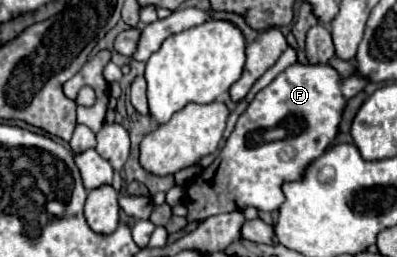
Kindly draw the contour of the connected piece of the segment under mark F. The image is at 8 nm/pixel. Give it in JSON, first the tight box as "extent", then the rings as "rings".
{"extent":[186,62,369,222],"rings":[[[294,62],[284,72],[280,72],[266,88],[262,88],[248,108],[238,116],[236,126],[232,134],[228,136],[224,148],[218,152],[214,166],[216,170],[208,174],[200,174],[196,180],[192,180],[186,186],[186,222],[194,220],[206,220],[208,216],[220,214],[220,212],[232,212],[232,210],[244,210],[248,206],[254,206],[264,212],[274,212],[284,202],[282,186],[286,182],[296,182],[304,176],[306,168],[320,158],[326,148],[334,142],[338,134],[338,126],[342,120],[342,110],[346,102],[358,94],[369,83],[366,78],[357,75],[348,76],[346,82],[340,82],[340,74],[332,66],[310,66]]]}

